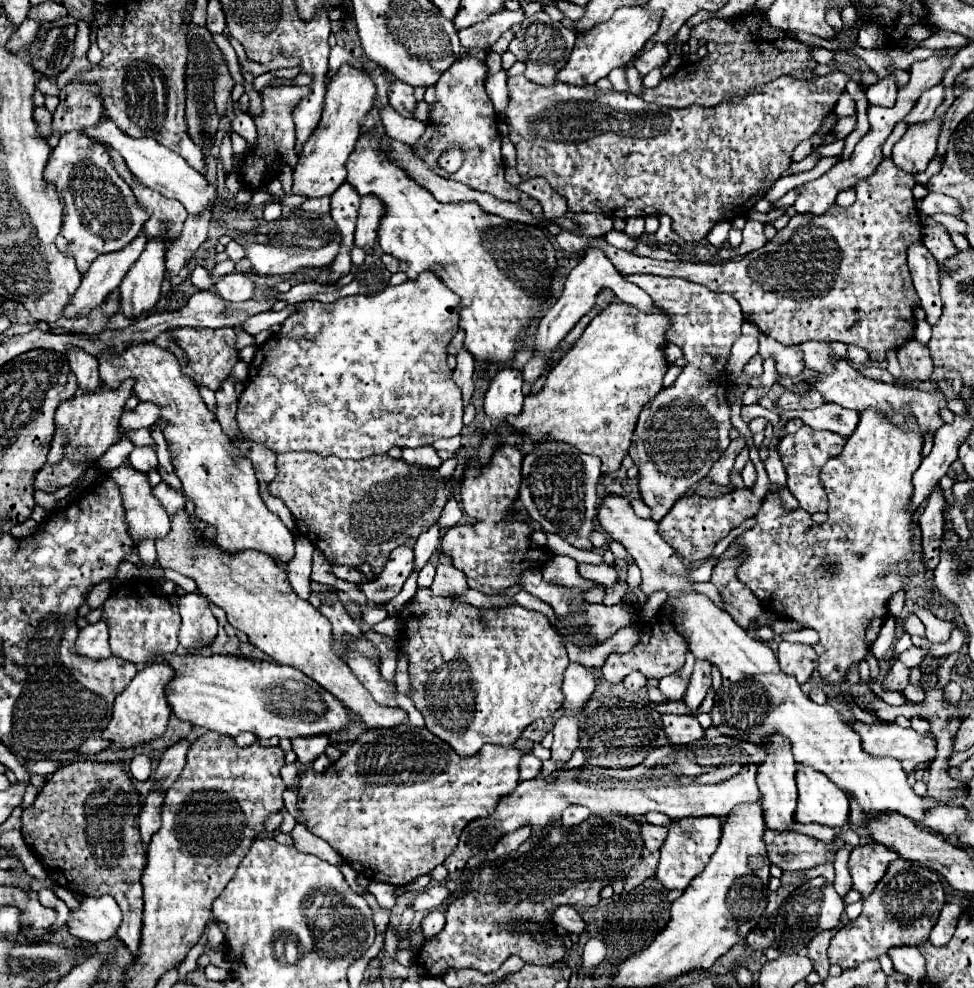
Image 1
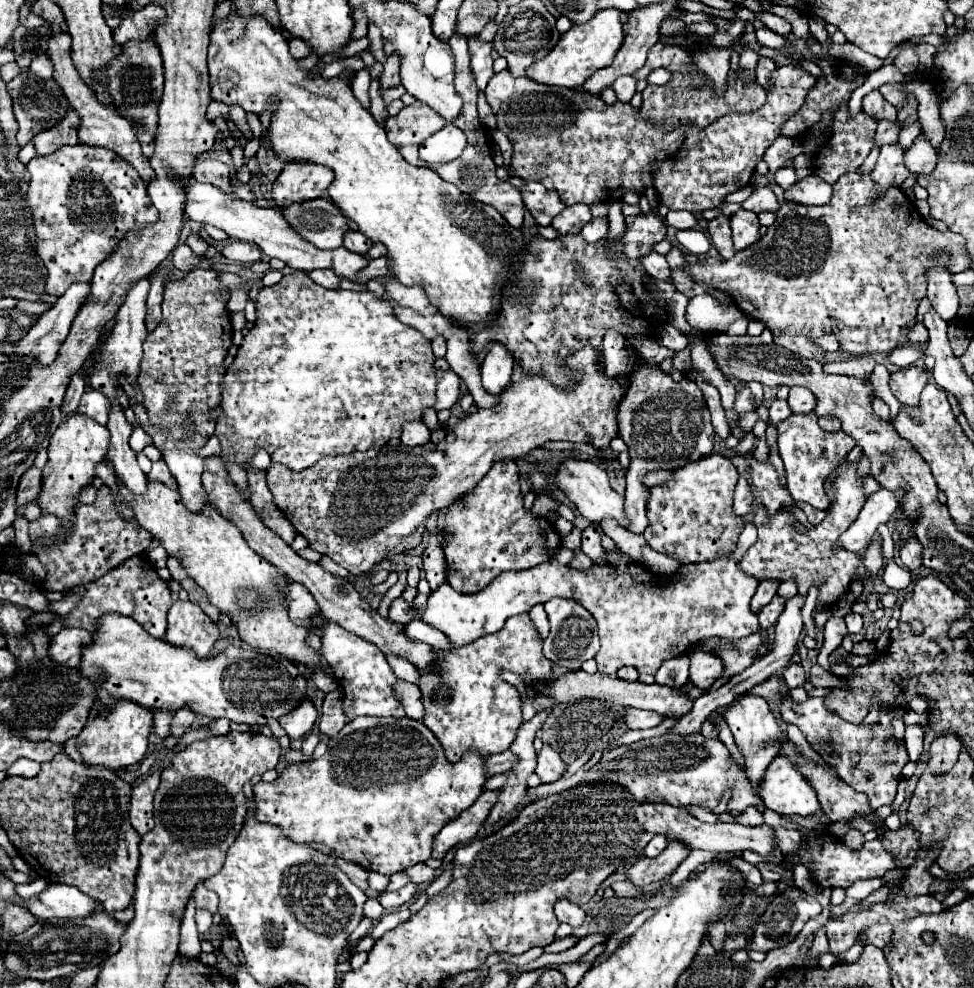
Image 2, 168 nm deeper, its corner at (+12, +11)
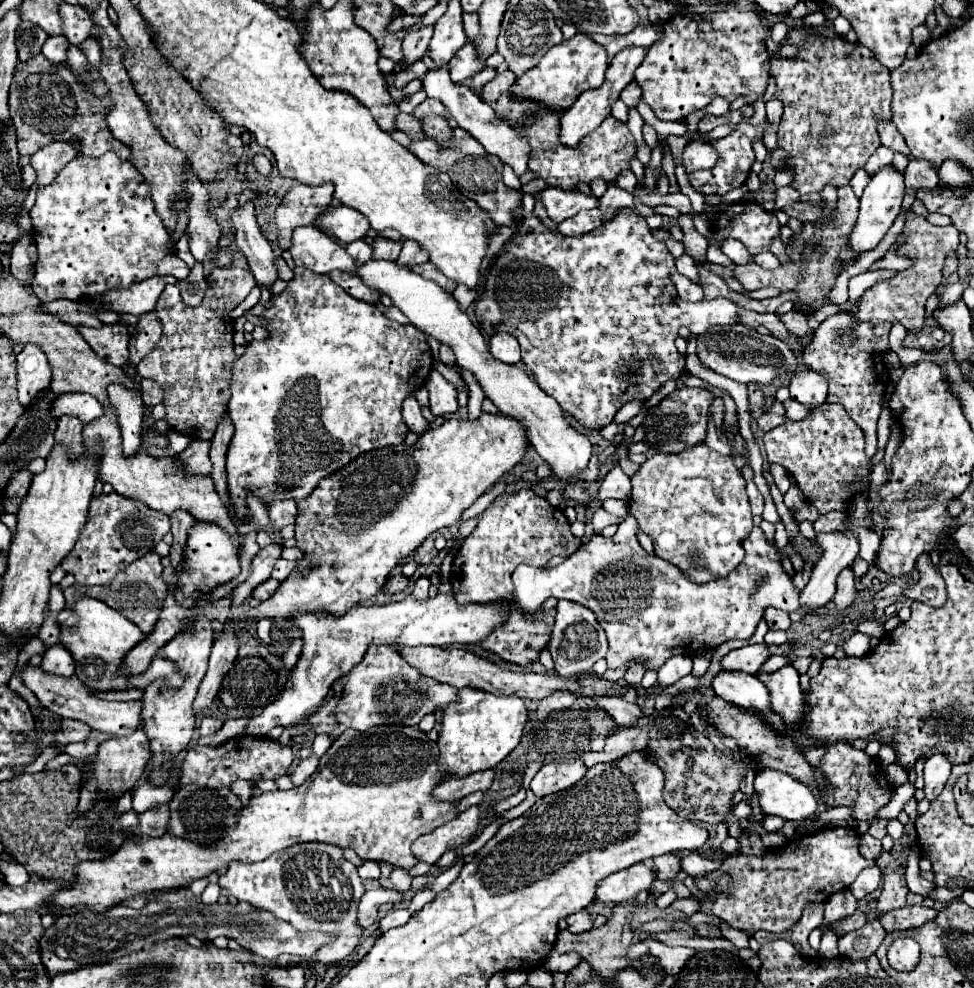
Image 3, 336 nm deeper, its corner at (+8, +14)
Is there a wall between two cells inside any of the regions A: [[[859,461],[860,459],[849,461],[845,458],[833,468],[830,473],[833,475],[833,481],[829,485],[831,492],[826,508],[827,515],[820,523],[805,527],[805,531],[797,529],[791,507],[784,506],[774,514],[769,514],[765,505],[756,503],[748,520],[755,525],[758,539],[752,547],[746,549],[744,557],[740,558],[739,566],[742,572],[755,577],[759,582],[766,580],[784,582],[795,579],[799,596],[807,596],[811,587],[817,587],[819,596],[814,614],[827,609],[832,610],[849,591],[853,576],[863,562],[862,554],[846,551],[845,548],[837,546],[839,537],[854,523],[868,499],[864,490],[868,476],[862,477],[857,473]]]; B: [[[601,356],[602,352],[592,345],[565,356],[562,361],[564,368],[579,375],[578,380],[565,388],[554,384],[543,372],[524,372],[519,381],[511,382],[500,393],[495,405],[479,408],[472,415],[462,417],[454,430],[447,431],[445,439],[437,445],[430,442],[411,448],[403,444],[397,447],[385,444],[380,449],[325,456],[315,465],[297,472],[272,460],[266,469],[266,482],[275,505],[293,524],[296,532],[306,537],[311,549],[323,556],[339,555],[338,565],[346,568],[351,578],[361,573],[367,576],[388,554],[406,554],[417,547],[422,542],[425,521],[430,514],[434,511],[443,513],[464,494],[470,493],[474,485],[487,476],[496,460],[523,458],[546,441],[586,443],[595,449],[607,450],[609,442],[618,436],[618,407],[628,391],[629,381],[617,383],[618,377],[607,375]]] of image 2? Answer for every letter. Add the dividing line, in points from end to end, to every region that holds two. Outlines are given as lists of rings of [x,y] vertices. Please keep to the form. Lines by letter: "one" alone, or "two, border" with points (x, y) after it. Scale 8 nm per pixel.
A: one
B: one

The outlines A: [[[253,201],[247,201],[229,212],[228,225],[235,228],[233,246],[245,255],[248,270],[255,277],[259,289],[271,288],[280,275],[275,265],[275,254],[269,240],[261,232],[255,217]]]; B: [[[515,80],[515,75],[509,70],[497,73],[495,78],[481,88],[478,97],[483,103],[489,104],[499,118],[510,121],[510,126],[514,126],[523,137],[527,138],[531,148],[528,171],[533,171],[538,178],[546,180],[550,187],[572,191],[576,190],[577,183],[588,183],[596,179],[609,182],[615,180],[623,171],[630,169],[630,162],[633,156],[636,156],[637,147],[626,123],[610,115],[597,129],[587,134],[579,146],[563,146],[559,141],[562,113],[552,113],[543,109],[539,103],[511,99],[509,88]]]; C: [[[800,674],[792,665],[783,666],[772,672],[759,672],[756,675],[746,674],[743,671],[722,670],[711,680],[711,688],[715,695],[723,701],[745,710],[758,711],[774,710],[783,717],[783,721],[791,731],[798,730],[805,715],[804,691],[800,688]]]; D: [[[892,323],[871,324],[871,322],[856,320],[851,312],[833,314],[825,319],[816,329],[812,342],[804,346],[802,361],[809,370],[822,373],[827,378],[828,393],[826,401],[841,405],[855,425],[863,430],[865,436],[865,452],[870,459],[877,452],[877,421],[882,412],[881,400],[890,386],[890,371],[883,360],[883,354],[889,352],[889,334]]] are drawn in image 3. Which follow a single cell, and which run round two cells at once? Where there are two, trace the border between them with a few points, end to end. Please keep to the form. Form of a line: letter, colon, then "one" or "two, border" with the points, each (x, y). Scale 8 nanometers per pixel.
A: one
B: one
C: two, border (756, 675), (767, 690), (769, 705), (772, 709)
D: one

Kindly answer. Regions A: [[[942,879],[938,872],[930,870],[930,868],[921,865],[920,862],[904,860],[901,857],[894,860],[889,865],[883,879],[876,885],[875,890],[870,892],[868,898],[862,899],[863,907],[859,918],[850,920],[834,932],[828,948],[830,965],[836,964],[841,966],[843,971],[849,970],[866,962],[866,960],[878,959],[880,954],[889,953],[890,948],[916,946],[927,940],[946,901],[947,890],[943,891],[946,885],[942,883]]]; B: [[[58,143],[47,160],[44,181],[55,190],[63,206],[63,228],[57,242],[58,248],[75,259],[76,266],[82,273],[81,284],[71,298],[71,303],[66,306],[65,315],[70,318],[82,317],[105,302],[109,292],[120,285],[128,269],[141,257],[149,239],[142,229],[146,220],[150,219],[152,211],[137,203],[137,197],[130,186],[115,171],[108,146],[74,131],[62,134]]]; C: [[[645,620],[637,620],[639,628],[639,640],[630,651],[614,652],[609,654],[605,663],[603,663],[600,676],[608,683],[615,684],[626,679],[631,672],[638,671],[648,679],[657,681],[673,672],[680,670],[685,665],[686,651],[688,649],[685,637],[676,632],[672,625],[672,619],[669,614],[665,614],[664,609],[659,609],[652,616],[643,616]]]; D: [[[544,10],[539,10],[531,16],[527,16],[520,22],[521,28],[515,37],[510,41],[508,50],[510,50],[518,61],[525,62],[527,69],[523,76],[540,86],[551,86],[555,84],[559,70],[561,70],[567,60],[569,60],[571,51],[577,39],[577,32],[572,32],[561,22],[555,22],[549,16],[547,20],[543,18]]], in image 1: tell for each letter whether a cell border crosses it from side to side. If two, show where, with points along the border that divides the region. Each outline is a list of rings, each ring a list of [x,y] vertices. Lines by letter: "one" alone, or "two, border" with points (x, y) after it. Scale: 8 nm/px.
A: one
B: two, border (142, 234), (136, 235), (126, 245), (115, 251), (99, 255), (87, 268), (84, 277)
C: one
D: one

